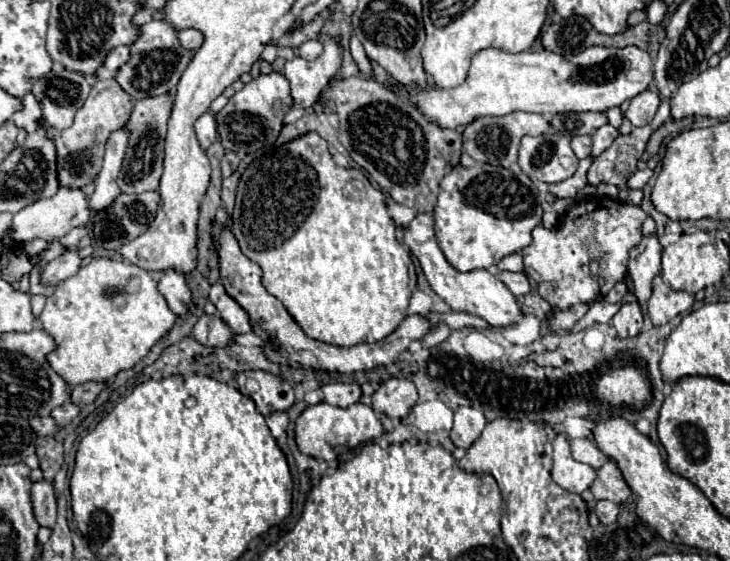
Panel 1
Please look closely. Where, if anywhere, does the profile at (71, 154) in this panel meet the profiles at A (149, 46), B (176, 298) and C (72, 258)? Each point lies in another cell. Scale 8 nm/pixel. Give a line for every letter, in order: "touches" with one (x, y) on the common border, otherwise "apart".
A: touches (123, 88)
B: apart
C: apart

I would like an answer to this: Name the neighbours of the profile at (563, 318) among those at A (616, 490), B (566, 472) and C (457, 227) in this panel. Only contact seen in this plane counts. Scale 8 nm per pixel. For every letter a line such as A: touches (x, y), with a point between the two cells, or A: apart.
A: apart
B: apart
C: apart

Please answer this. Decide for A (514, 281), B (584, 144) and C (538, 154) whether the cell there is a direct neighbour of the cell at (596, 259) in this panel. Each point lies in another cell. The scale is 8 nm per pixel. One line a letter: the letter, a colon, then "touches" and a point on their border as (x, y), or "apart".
A: touches (529, 280)
B: apart
C: apart

